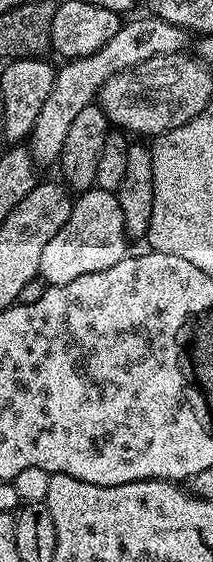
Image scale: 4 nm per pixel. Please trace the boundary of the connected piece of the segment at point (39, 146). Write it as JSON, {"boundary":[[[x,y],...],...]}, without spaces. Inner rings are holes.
{"boundary":[[[157,17],[145,18],[134,19],[131,23],[123,22],[116,37],[112,37],[108,45],[104,45],[88,57],[63,62],[63,67],[57,68],[52,93],[48,93],[48,101],[44,101],[44,106],[40,108],[40,113],[36,116],[36,125],[28,140],[30,157],[39,168],[50,167],[53,163],[55,166],[61,160],[64,140],[68,137],[68,128],[72,126],[72,120],[79,115],[80,109],[95,102],[99,90],[113,75],[140,65],[157,55],[176,55],[187,50],[188,35],[182,28]]]}

